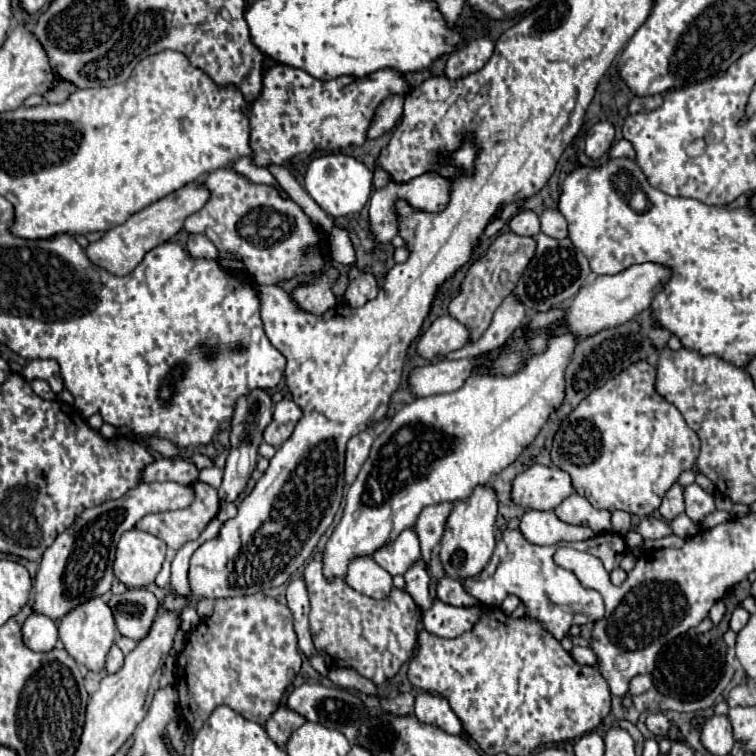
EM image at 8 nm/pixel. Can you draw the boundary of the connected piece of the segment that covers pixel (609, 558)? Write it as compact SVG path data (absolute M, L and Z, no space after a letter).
M602 533L602 535L596 535L588 541L582 541L582 543L574 543L574 549L580 549L580 551L588 551L590 555L596 555L606 571L612 571L620 565L622 557L626 555L626 543L624 543L624 537L620 537L618 533Z

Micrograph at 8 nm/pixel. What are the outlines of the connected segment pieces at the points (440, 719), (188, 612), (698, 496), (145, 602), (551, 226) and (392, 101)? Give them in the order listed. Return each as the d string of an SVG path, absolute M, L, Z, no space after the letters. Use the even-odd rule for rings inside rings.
M420 693L416 697L414 715L420 719L420 723L428 723L428 725L440 727L442 731L446 731L450 735L460 735L462 733L460 719L452 713L448 701L444 697L440 697L440 695Z
M186 605L186 607L184 607L184 611L182 611L180 619L182 619L180 627L182 627L184 631L190 631L190 629L200 621L200 619L198 619L198 615L196 615L196 609L194 609L192 605Z
M696 483L684 487L684 501L686 501L686 515L694 521L700 523L708 513L712 513L714 507L714 497L706 493L702 487Z
M128 589L122 595L112 595L108 605L114 613L118 631L134 641L148 635L160 607L156 595L148 589Z
M544 209L540 223L542 223L542 233L546 233L548 237L554 237L554 239L568 237L568 223L558 209Z
M390 95L388 99L384 99L370 123L368 139L378 139L386 131L390 131L402 115L402 105L404 105L404 95Z

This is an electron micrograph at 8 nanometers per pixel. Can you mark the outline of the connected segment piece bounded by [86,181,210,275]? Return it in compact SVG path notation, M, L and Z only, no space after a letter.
M200 181L188 183L182 189L170 193L170 195L162 197L160 201L148 205L146 209L134 213L126 223L106 231L100 241L88 245L86 255L90 257L90 261L94 265L104 267L106 271L110 271L114 275L128 275L140 263L140 259L144 259L144 255L148 251L152 251L152 247L158 247L160 243L166 243L170 237L174 237L184 227L184 219L188 215L200 211L204 207L204 203L208 203L208 199L210 199L210 191L206 187L202 187Z

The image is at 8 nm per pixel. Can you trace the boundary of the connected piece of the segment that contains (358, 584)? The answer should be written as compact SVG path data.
M356 557L348 565L344 581L362 595L372 599L384 599L392 589L392 575L384 571L372 557Z

